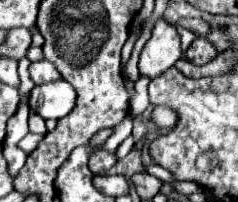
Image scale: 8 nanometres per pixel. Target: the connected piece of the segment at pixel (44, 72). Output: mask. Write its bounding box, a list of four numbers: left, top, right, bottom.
[30,60,60,84]

